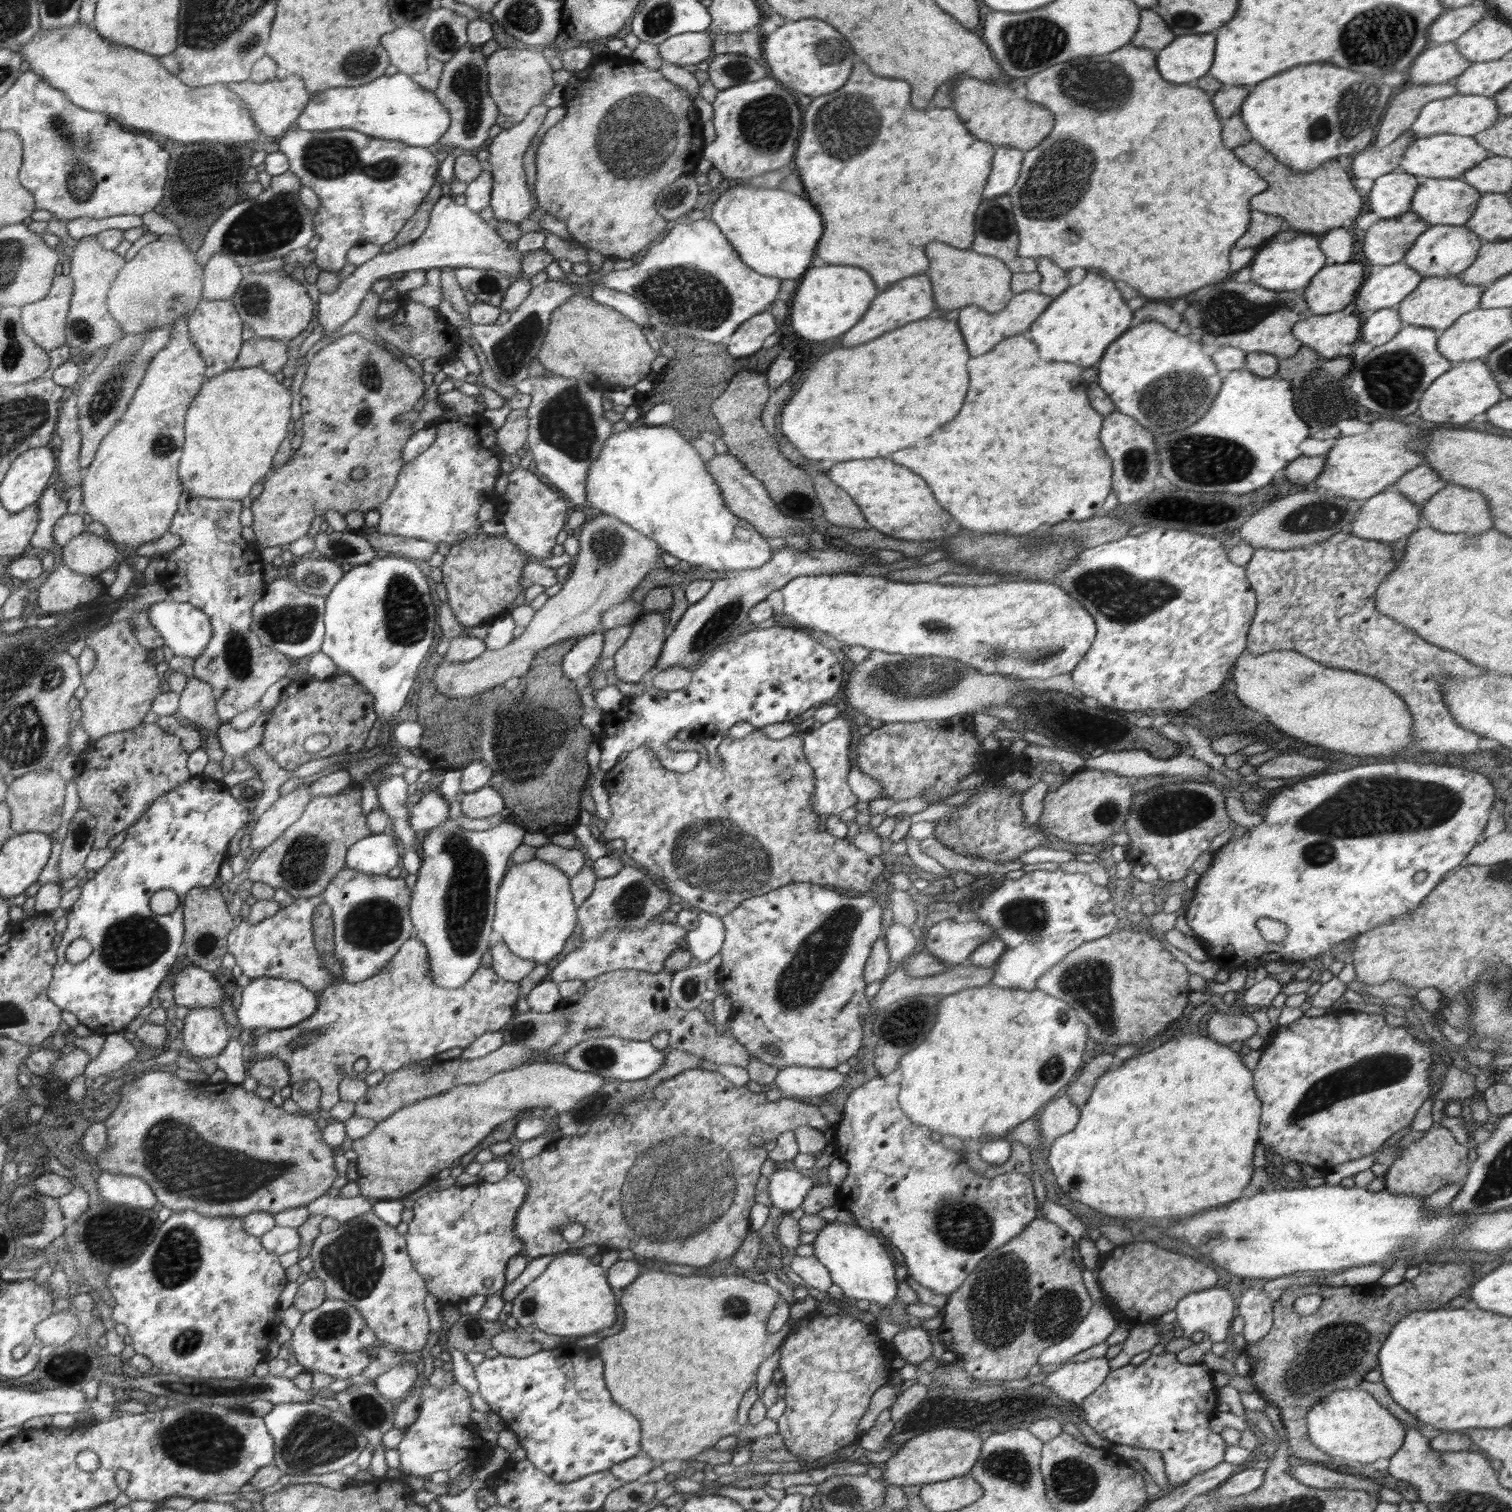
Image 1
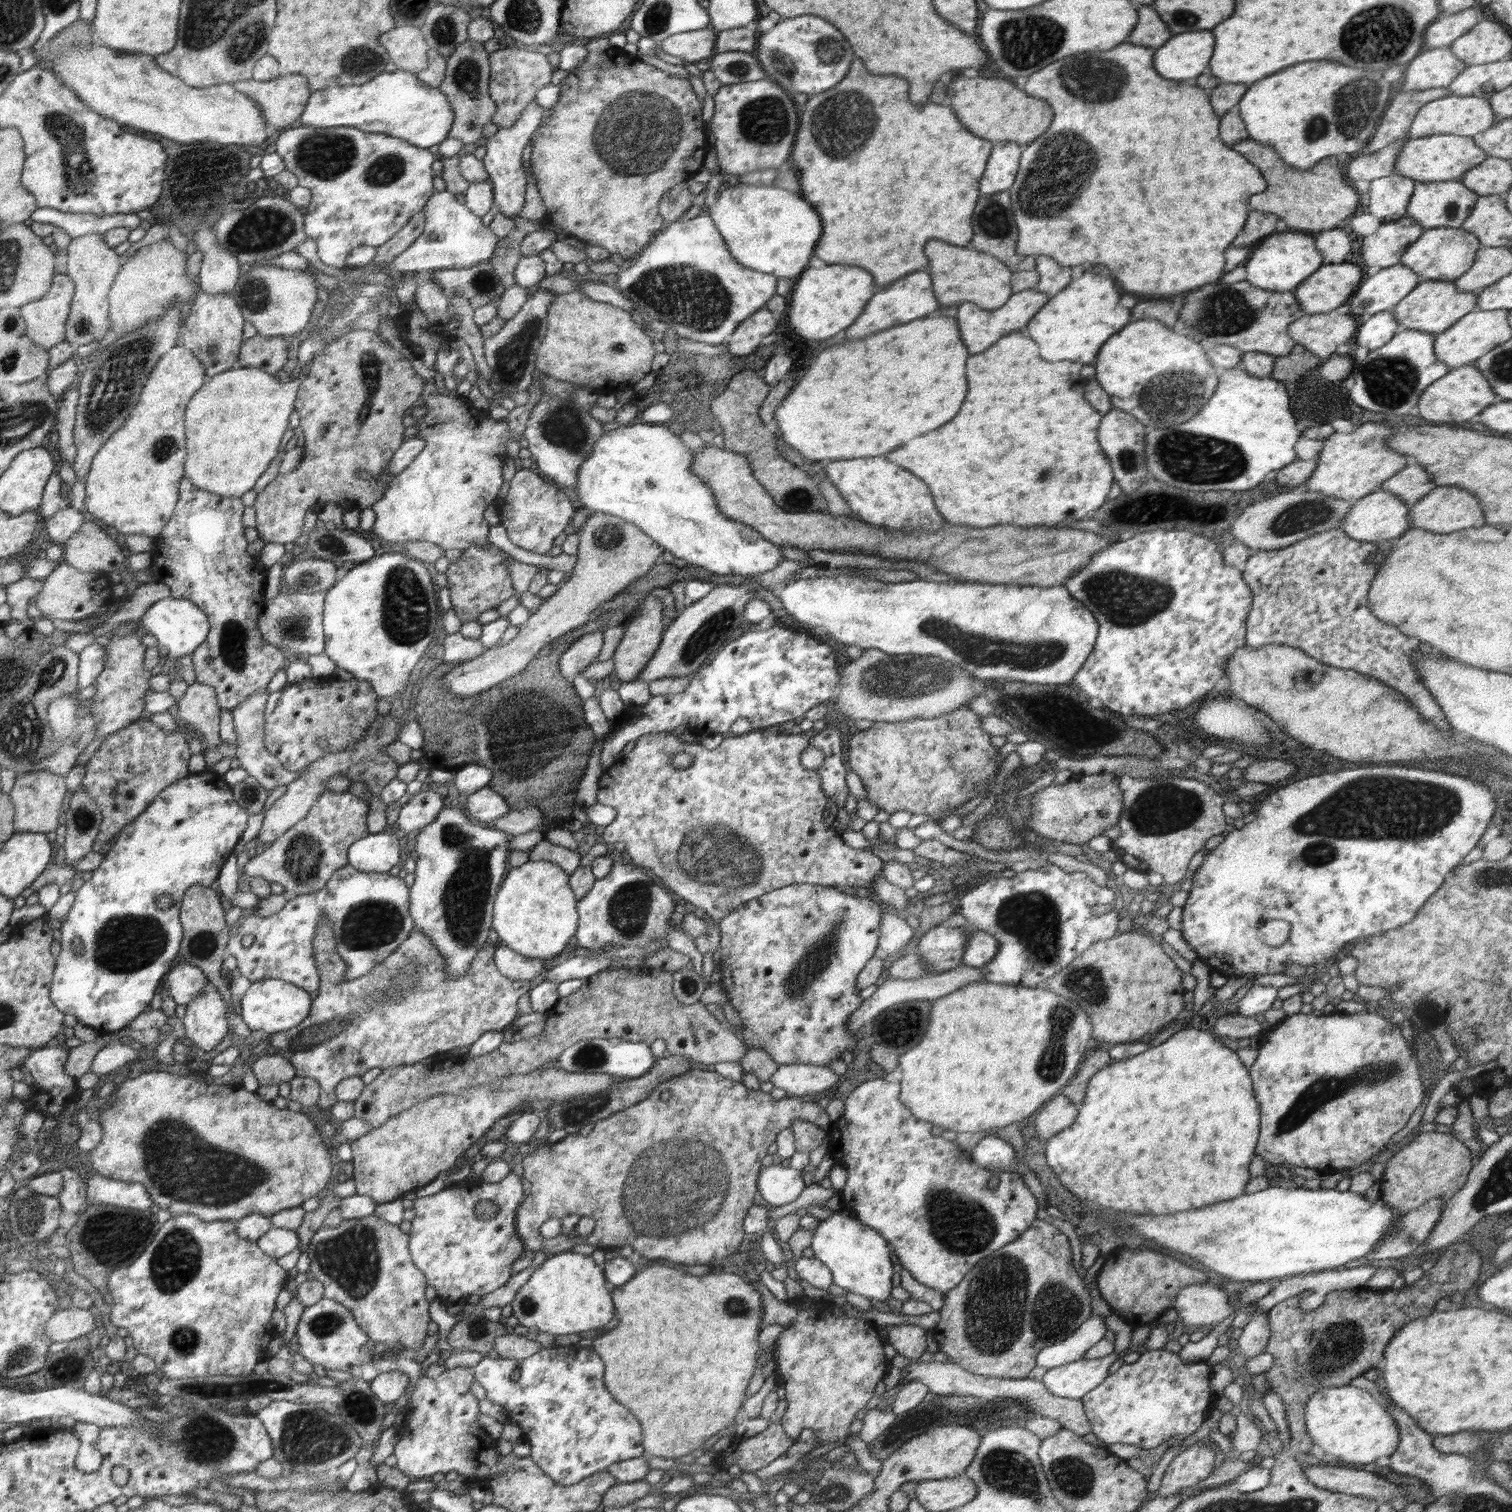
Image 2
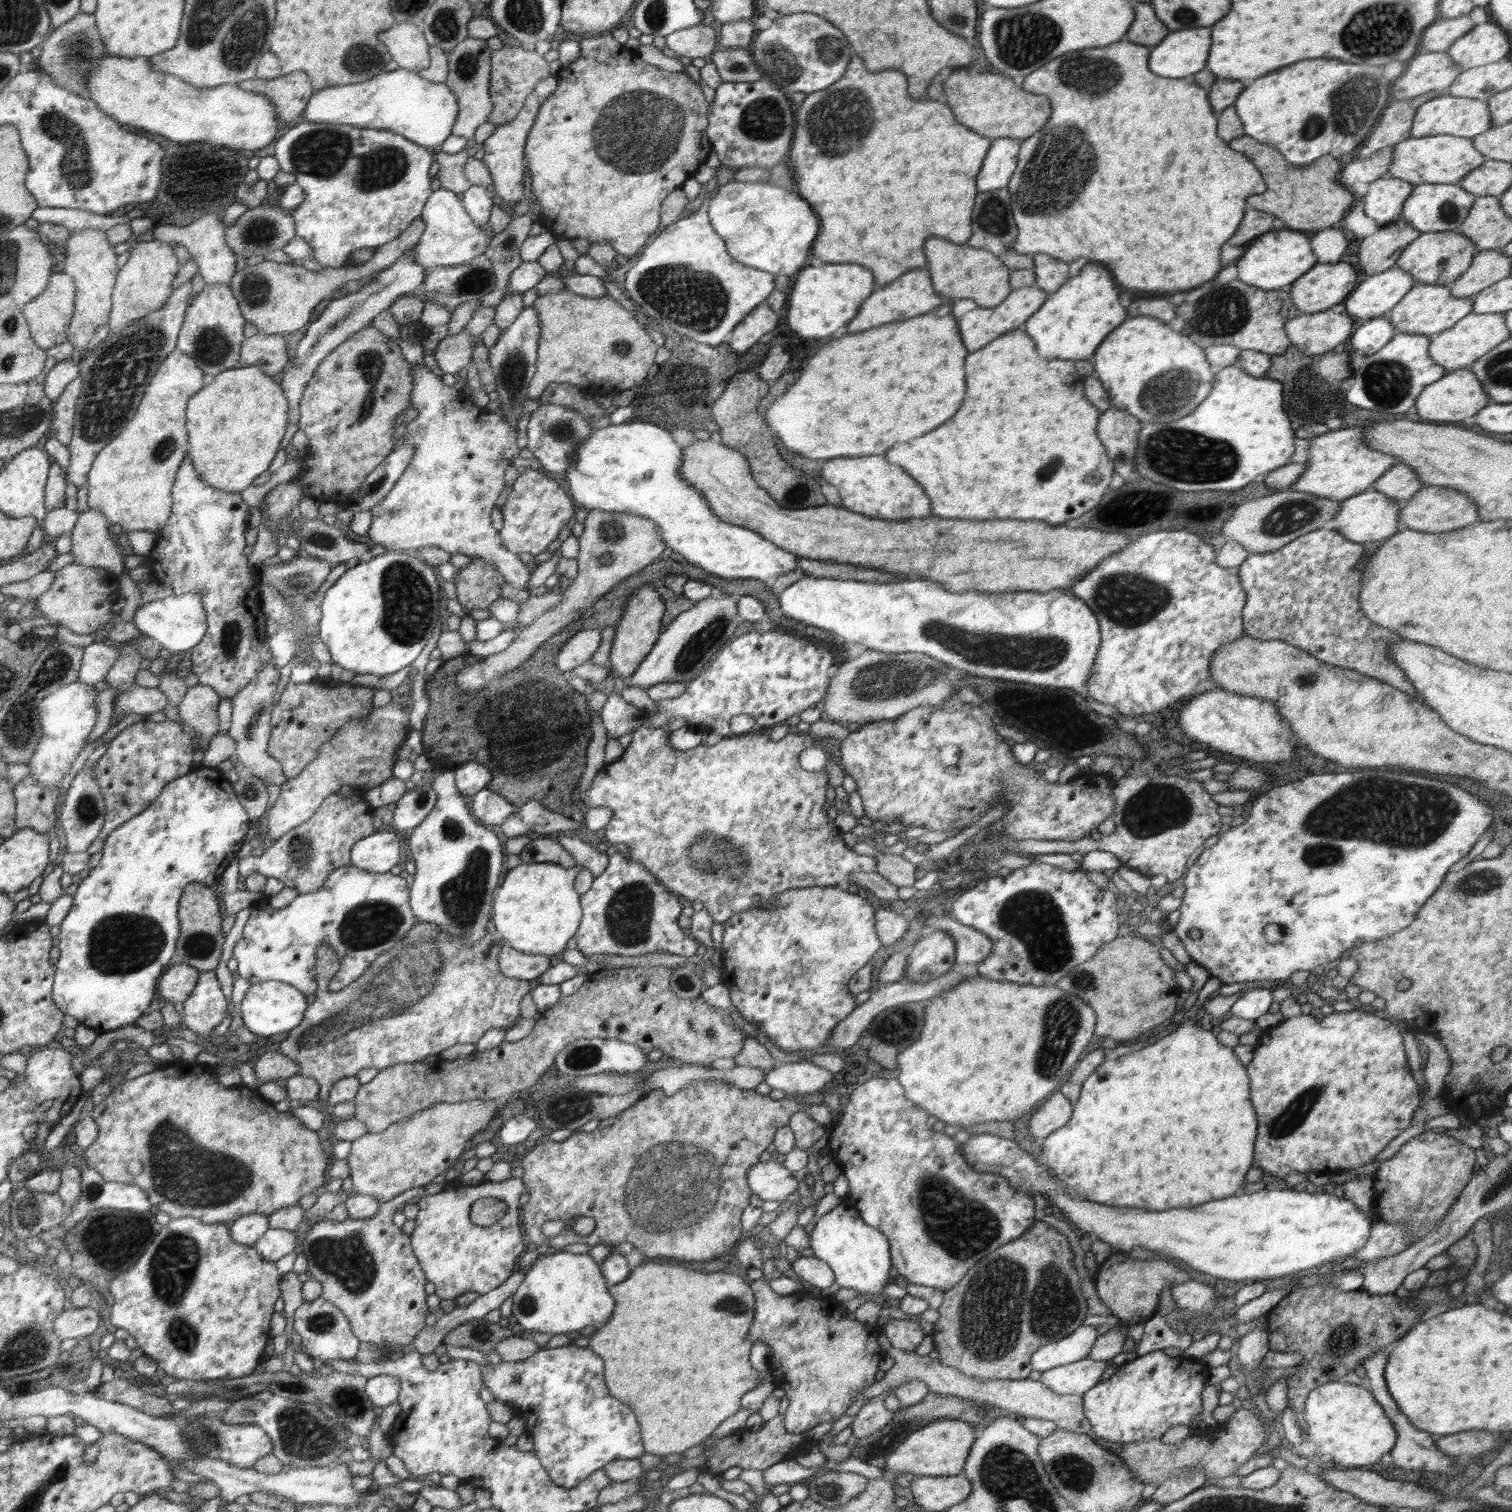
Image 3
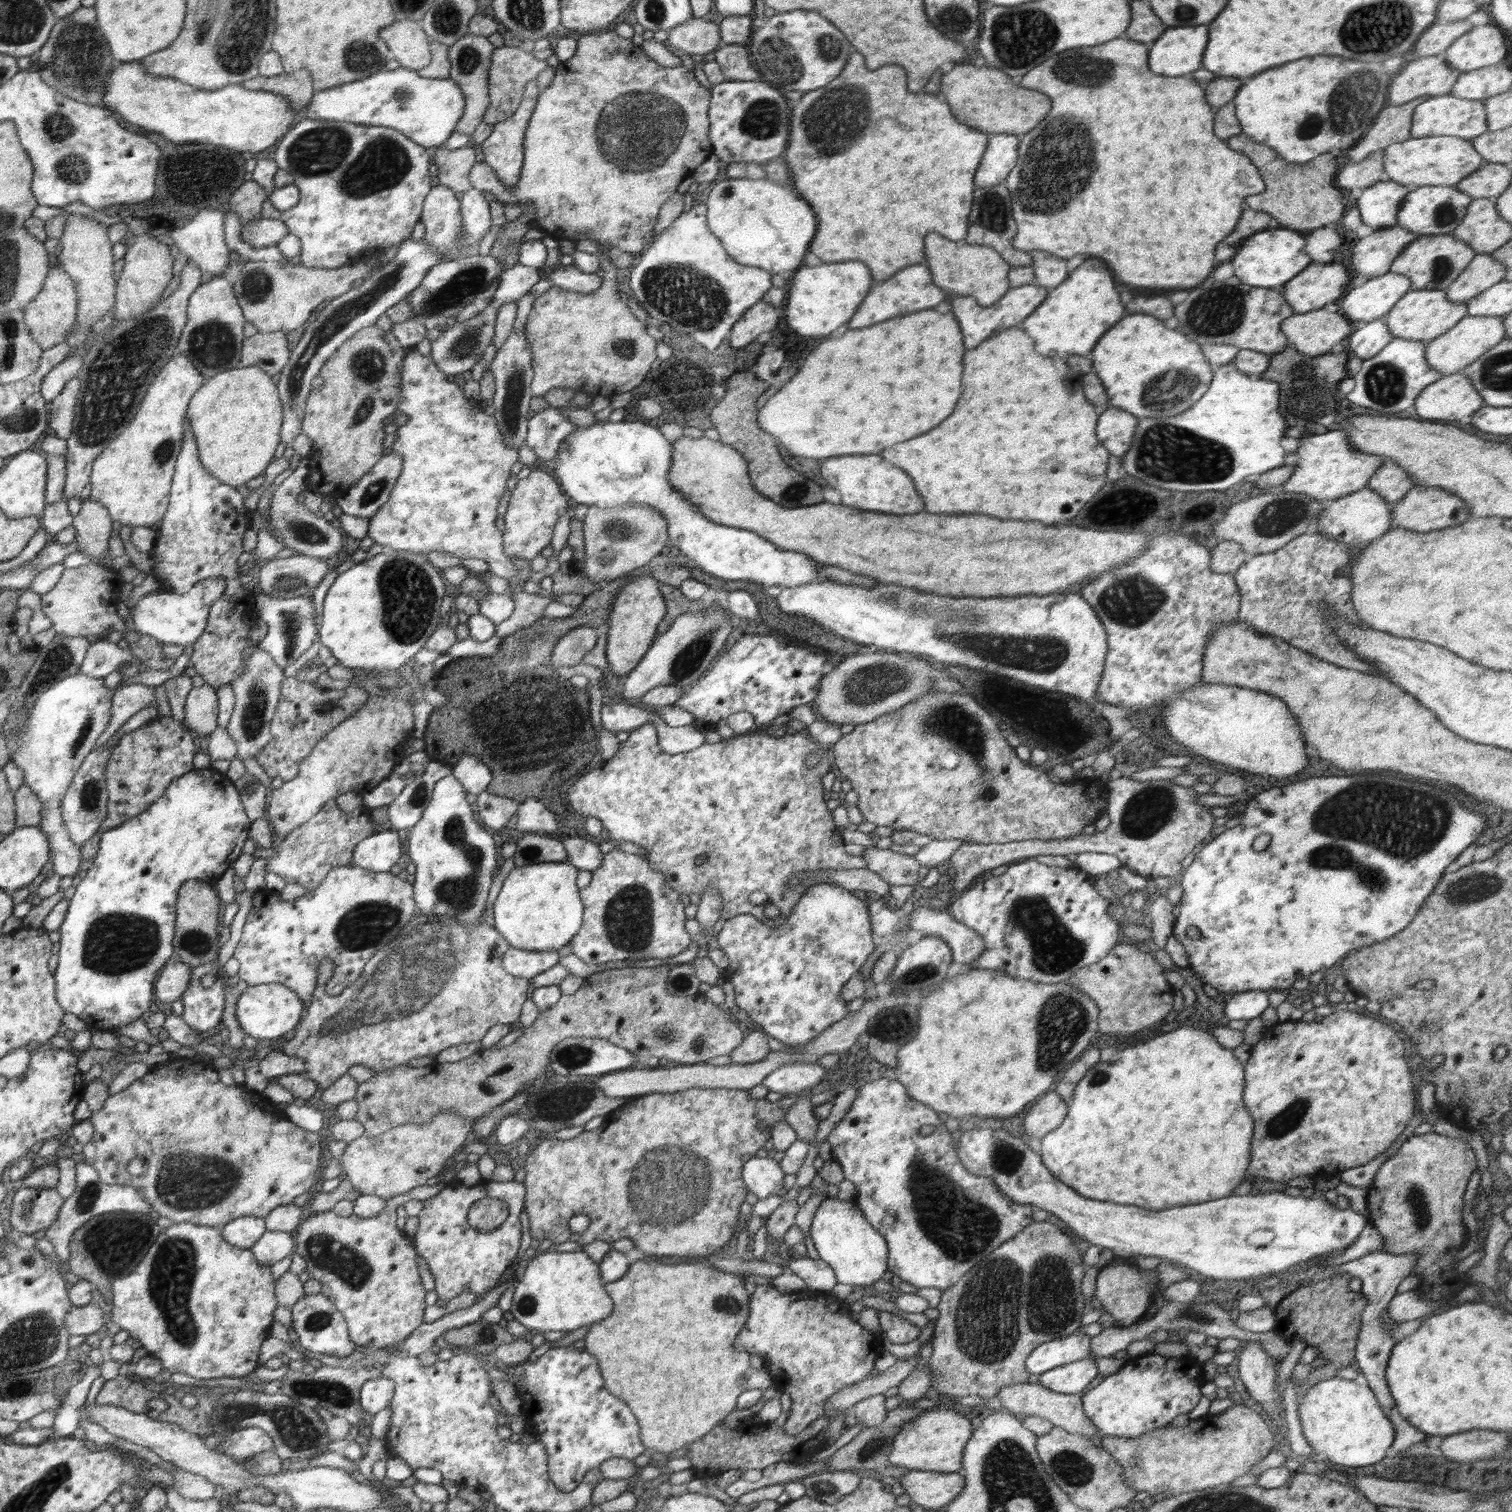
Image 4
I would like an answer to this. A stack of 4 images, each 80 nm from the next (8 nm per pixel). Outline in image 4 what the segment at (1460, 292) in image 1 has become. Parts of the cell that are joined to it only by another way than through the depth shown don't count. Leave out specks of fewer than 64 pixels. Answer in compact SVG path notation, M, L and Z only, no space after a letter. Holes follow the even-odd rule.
M1410 290L1385 314L1392 336L1412 341L1434 341L1467 315L1466 302L1450 302L1444 290Z

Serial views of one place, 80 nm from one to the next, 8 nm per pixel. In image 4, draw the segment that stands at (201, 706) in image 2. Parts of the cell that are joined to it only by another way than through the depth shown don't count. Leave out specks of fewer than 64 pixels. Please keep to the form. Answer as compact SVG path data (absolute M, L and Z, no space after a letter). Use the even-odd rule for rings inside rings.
M210 685L193 687L185 700L184 724L200 734L210 734L217 726L219 711L215 688Z

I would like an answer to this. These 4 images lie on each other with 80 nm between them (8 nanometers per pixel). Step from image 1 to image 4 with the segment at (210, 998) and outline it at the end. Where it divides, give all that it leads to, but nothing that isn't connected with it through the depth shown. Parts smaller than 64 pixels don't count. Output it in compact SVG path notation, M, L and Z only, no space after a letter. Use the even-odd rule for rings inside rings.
M169 962L160 972L156 983L156 1000L159 1002L174 1002L182 999L183 994L191 984L191 975L194 972L188 964L180 962Z

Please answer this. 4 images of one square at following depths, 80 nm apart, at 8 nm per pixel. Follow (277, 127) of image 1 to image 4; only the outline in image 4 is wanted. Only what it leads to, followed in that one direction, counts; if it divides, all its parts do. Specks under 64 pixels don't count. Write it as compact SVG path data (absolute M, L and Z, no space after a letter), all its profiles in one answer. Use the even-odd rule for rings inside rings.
M300 69L292 74L284 72L278 76L258 75L241 85L254 91L280 93L289 100L291 108L296 112L304 108L316 93L311 74L306 69Z

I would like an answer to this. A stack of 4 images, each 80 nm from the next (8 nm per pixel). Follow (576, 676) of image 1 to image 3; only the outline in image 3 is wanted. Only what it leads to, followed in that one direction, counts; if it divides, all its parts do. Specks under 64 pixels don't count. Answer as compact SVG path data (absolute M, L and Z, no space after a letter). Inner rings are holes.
M596 629L583 630L570 637L556 655L555 665L560 673L568 678L572 669L590 660L600 641L601 631Z

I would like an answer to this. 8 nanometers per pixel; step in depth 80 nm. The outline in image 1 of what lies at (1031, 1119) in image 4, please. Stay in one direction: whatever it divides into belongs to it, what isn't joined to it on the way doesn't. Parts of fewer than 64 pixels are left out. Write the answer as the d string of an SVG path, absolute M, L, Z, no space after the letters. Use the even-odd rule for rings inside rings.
M1066 1095L1053 1099L1040 1111L1040 1134L1052 1142L1070 1132L1079 1121L1080 1111Z

